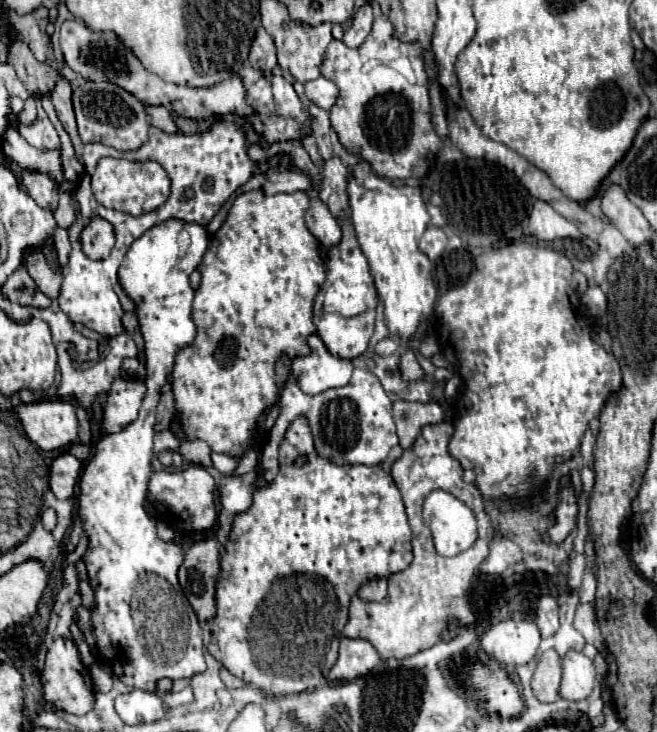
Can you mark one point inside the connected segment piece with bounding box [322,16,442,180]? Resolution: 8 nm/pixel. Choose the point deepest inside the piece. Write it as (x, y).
(378, 107)

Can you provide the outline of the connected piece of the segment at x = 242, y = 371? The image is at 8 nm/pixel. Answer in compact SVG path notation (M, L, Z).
M254 190L254 192L246 192L242 196L238 196L230 208L230 214L226 218L226 222L222 224L222 228L210 238L208 250L198 266L200 274L202 274L202 284L196 290L194 296L194 304L192 304L192 320L196 324L196 338L192 344L184 346L178 350L176 354L176 362L172 368L172 390L174 390L174 398L176 398L176 414L172 418L172 422L178 426L178 430L184 430L184 434L188 434L188 438L200 438L204 440L214 452L222 452L222 454L232 454L232 456L242 456L248 450L248 440L254 434L256 428L256 420L258 416L276 402L278 396L278 388L274 382L274 364L280 358L280 354L288 354L290 358L298 356L298 354L308 354L310 348L306 346L306 336L314 334L316 328L312 324L312 304L314 304L314 296L320 290L326 274L324 274L324 260L318 252L318 240L310 234L310 230L304 224L304 212L308 210L310 200L306 196L306 192L294 192L294 194L274 194L274 196L264 196L262 190Z

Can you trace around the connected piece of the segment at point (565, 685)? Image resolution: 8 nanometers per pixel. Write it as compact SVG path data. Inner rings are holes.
M570 650L562 658L562 686L560 696L564 700L584 700L592 694L596 684L594 664L582 652Z

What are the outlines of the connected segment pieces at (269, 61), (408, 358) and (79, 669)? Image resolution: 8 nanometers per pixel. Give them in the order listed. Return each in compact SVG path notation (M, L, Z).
M262 26L256 30L256 36L250 46L250 64L252 68L262 72L268 72L276 66L276 48L272 36Z
M406 350L400 356L398 370L400 370L400 376L402 376L404 382L418 382L420 378L424 378L424 370L420 368L420 364L418 364L418 360L416 360L412 350Z
M56 638L54 644L50 646L46 656L46 668L42 672L42 686L44 686L44 698L52 698L58 710L82 716L88 714L94 706L94 692L88 682L86 668L82 666L78 650L70 638Z

